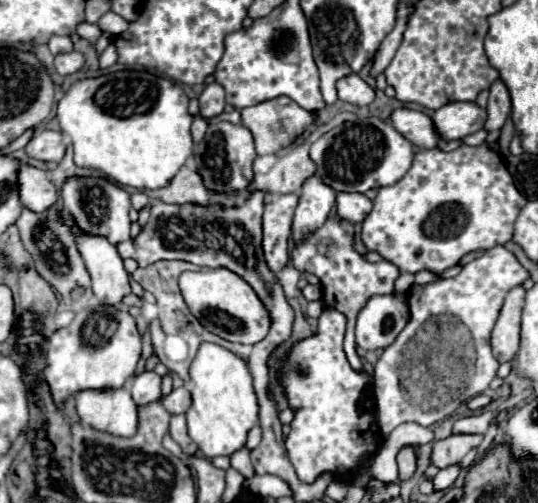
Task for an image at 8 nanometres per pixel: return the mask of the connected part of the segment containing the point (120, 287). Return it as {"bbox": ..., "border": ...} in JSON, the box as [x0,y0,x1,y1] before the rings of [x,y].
{"bbox":[60,211,130,307],"border":[[[60,211],[60,221],[62,221],[62,225],[66,225],[66,227],[72,231],[72,235],[74,235],[76,247],[78,247],[78,251],[80,251],[84,263],[86,263],[86,269],[88,269],[88,273],[90,273],[90,277],[92,277],[92,291],[94,291],[94,295],[96,295],[104,305],[114,305],[114,307],[118,307],[118,305],[120,305],[120,299],[130,293],[130,275],[128,275],[126,269],[124,269],[124,263],[122,263],[122,257],[118,255],[118,249],[116,249],[106,237],[102,237],[102,235],[92,235],[92,233],[82,231],[66,211]]]}

